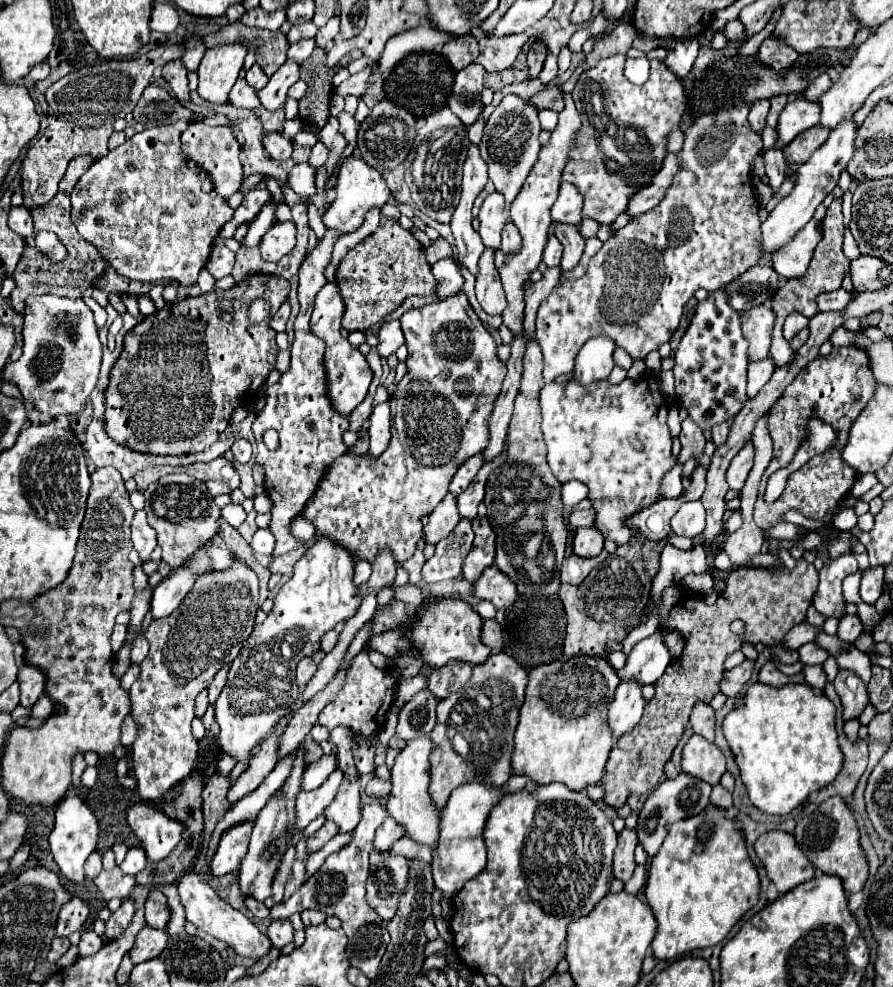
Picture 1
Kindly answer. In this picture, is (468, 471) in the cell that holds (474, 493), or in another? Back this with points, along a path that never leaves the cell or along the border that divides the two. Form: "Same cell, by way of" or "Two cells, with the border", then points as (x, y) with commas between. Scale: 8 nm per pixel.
Two cells, with the border (456, 497), (459, 494), (462, 494), (469, 487), (469, 484), (471, 484), (471, 482), (475, 479), (475, 476), (477, 476), (479, 470), (485, 464)

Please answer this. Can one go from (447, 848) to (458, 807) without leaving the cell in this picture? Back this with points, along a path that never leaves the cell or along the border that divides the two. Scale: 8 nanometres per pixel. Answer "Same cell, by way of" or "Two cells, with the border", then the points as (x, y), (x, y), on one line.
Same cell, by way of (448, 826)

